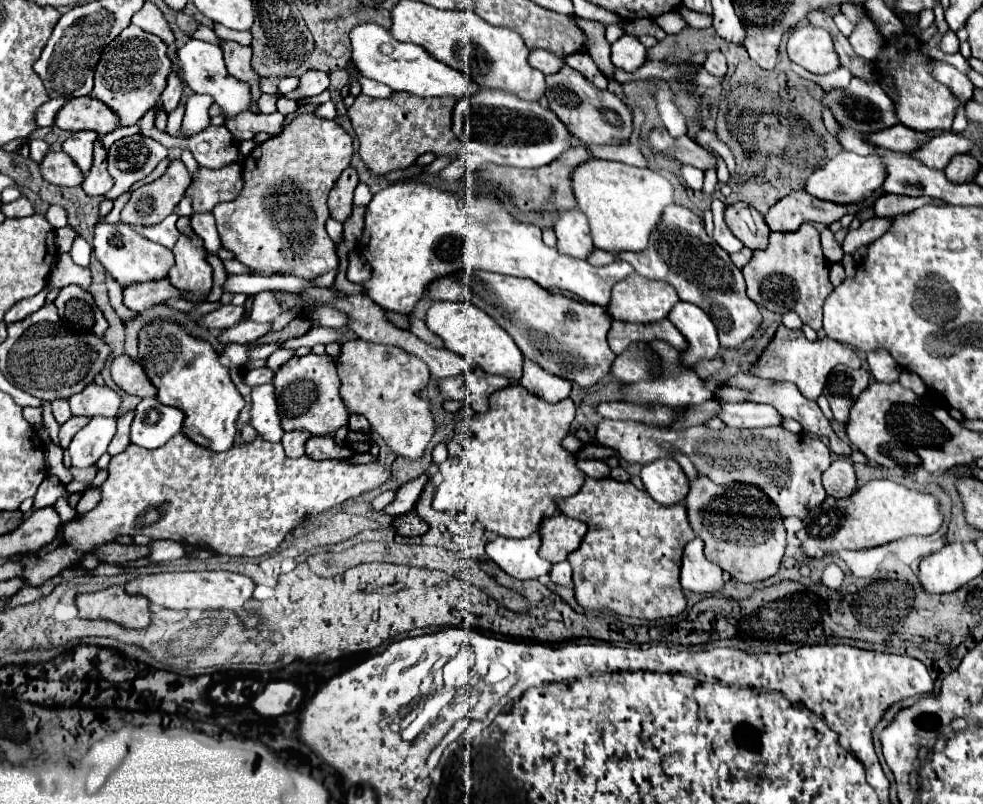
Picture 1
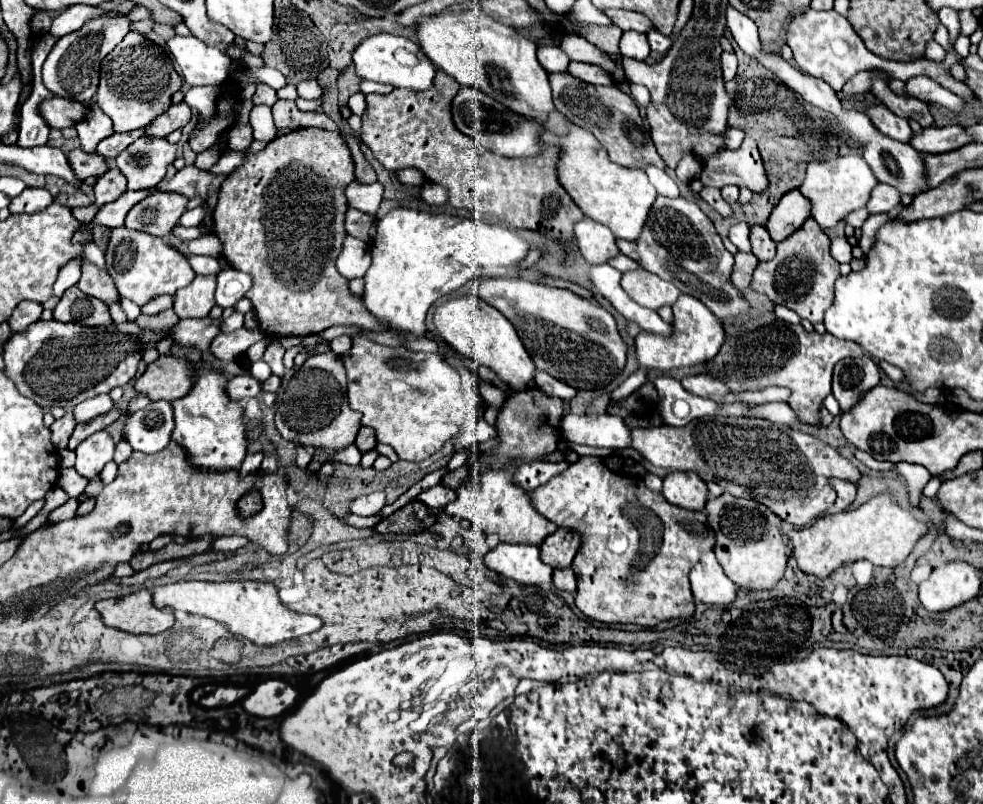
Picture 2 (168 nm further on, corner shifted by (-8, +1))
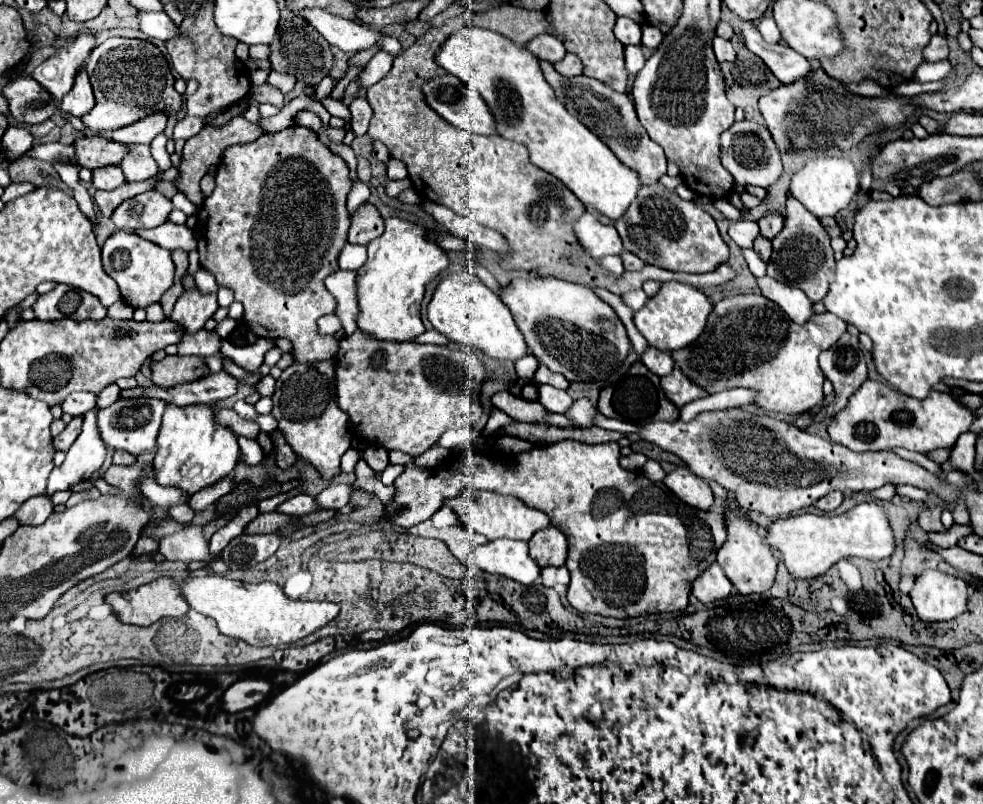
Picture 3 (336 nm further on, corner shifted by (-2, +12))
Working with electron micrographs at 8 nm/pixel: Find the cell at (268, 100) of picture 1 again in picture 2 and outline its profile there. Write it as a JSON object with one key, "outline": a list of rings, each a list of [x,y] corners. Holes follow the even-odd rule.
{"outline":[[[257,105],[251,111],[251,127],[257,141],[273,141],[277,137],[277,127],[273,123],[271,109],[265,105]]]}

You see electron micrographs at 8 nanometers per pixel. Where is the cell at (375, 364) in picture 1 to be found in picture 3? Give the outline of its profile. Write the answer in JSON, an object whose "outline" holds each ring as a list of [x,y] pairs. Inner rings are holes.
{"outline":[[[359,328],[339,342],[337,352],[337,402],[349,414],[355,434],[375,442],[387,450],[401,450],[419,456],[429,450],[449,428],[471,426],[481,416],[479,390],[485,370],[481,360],[471,352],[451,350],[437,344],[379,344],[371,336],[363,336]]]}

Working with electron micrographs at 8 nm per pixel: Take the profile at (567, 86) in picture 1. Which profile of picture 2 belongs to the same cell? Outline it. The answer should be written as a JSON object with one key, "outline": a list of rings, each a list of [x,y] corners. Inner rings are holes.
{"outline":[[[555,73],[551,75],[551,89],[553,89],[555,109],[563,113],[571,123],[589,129],[597,137],[597,141],[607,149],[613,163],[631,169],[643,169],[647,165],[665,169],[665,161],[657,155],[635,101],[619,87],[589,85],[589,83],[581,83],[579,79],[573,79],[569,73]]]}

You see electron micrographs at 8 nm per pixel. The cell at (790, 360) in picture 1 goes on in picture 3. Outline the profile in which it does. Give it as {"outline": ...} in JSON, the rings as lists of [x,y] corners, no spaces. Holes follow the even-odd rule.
{"outline":[[[737,294],[717,302],[703,336],[671,356],[683,374],[709,394],[743,386],[759,392],[755,398],[757,406],[797,416],[823,406],[825,376],[817,364],[817,356],[821,350],[831,348],[843,332],[847,332],[847,324],[835,314],[815,314],[805,324],[795,324],[765,296]]]}

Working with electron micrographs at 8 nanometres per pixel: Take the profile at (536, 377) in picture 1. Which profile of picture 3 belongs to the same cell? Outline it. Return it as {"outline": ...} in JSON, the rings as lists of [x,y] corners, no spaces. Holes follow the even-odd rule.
{"outline":[[[539,364],[537,372],[535,372],[533,382],[535,382],[535,384],[549,384],[549,386],[563,388],[563,390],[567,390],[567,388],[569,388],[569,380],[567,380],[565,376],[551,372],[551,370],[549,370],[547,366],[543,366],[543,364]]]}

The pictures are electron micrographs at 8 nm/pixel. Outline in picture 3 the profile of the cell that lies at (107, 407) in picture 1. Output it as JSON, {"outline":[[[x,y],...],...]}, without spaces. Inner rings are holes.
{"outline":[[[75,392],[71,396],[67,396],[67,400],[61,404],[63,412],[71,414],[71,416],[81,416],[89,410],[93,410],[97,404],[97,396],[91,392]]]}

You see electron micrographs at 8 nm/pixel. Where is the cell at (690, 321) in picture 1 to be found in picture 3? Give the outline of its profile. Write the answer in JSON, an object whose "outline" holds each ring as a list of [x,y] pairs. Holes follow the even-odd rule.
{"outline":[[[665,282],[661,284],[661,292],[657,292],[655,298],[649,298],[641,312],[635,314],[635,326],[649,342],[649,346],[661,348],[663,352],[673,352],[685,348],[687,344],[693,344],[703,334],[711,308],[713,304],[709,298],[697,288],[681,282]]]}

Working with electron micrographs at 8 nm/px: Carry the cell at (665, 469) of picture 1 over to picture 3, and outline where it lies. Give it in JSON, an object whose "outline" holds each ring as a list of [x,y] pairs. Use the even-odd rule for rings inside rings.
{"outline":[[[677,466],[665,476],[665,486],[685,504],[699,510],[709,510],[713,506],[713,492],[703,478],[697,478],[689,468]]]}

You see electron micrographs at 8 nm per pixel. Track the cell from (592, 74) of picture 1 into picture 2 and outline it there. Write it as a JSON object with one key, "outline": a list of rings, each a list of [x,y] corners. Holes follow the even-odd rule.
{"outline":[[[571,61],[567,71],[569,71],[569,75],[573,75],[575,79],[581,79],[581,81],[591,83],[591,85],[611,85],[611,77],[609,77],[599,65]]]}

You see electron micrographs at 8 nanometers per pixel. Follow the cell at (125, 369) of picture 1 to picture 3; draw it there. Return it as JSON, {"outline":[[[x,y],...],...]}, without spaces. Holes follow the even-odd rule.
{"outline":[[[165,356],[151,364],[151,380],[155,386],[169,388],[207,376],[207,364],[201,356]]]}

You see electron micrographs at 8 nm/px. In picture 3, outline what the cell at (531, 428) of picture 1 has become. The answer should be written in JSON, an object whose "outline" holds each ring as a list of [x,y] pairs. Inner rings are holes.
{"outline":[[[465,489],[459,496],[445,500],[445,506],[449,506],[459,520],[471,530],[487,536],[487,540],[495,538],[511,538],[511,540],[529,540],[537,530],[549,526],[549,516],[525,506],[515,496],[503,496],[499,492],[487,492],[487,490]]]}

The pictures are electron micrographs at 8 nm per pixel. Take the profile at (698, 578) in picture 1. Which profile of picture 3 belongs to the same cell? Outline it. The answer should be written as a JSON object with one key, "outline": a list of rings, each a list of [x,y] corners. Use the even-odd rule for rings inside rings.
{"outline":[[[715,562],[707,570],[703,570],[693,582],[693,596],[703,604],[709,604],[719,598],[727,598],[733,592],[731,580],[723,574],[721,566]]]}

